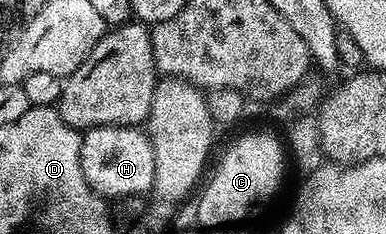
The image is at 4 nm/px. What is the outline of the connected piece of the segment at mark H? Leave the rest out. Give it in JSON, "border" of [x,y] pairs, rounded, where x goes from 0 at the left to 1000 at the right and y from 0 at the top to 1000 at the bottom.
{"border":[[[285,530],[223,551],[207,607],[207,701],[220,778],[269,846],[370,838],[389,825],[402,778],[396,624],[368,543],[326,547]]]}

